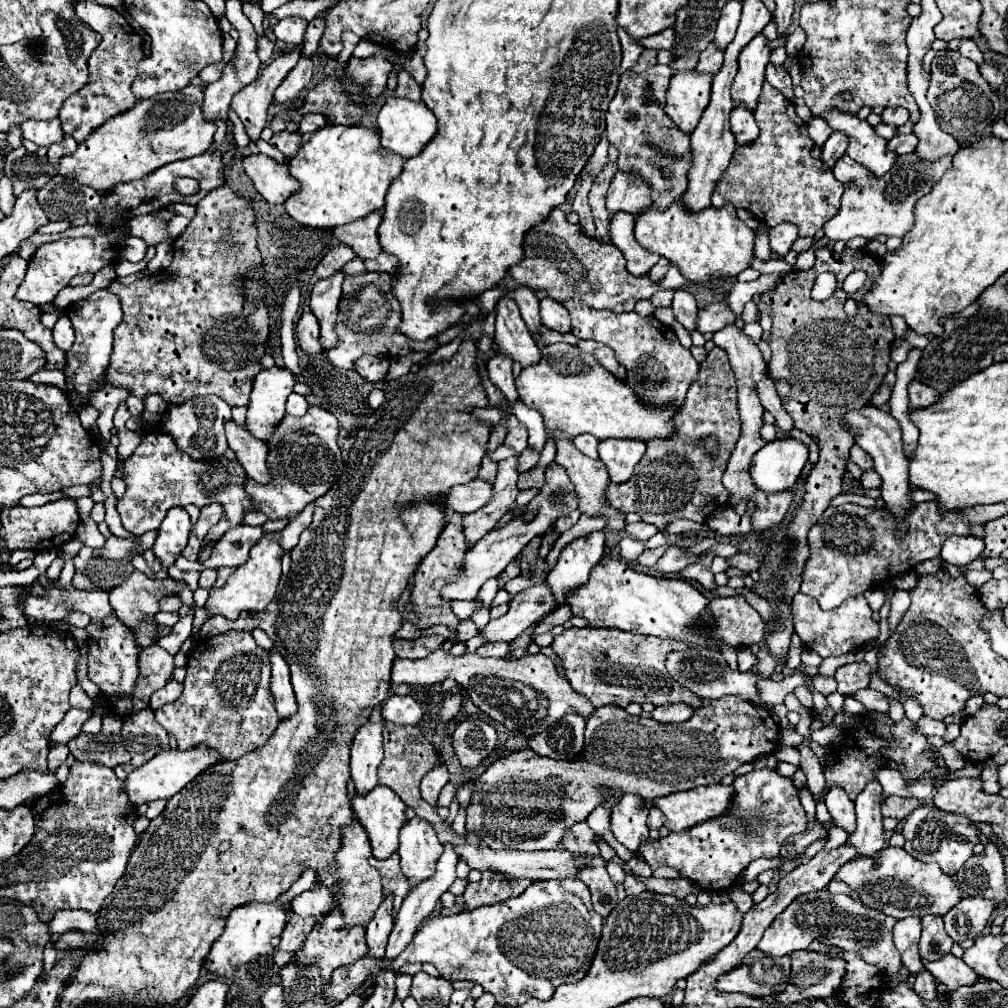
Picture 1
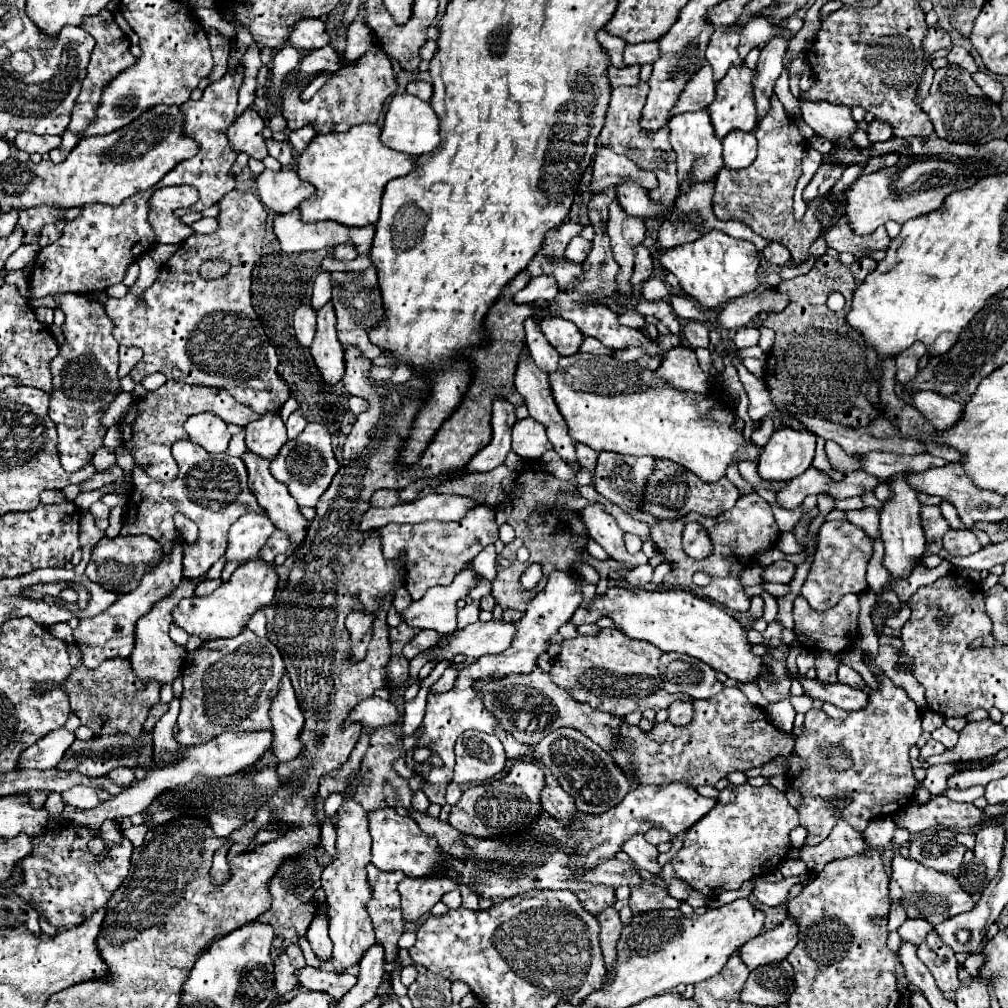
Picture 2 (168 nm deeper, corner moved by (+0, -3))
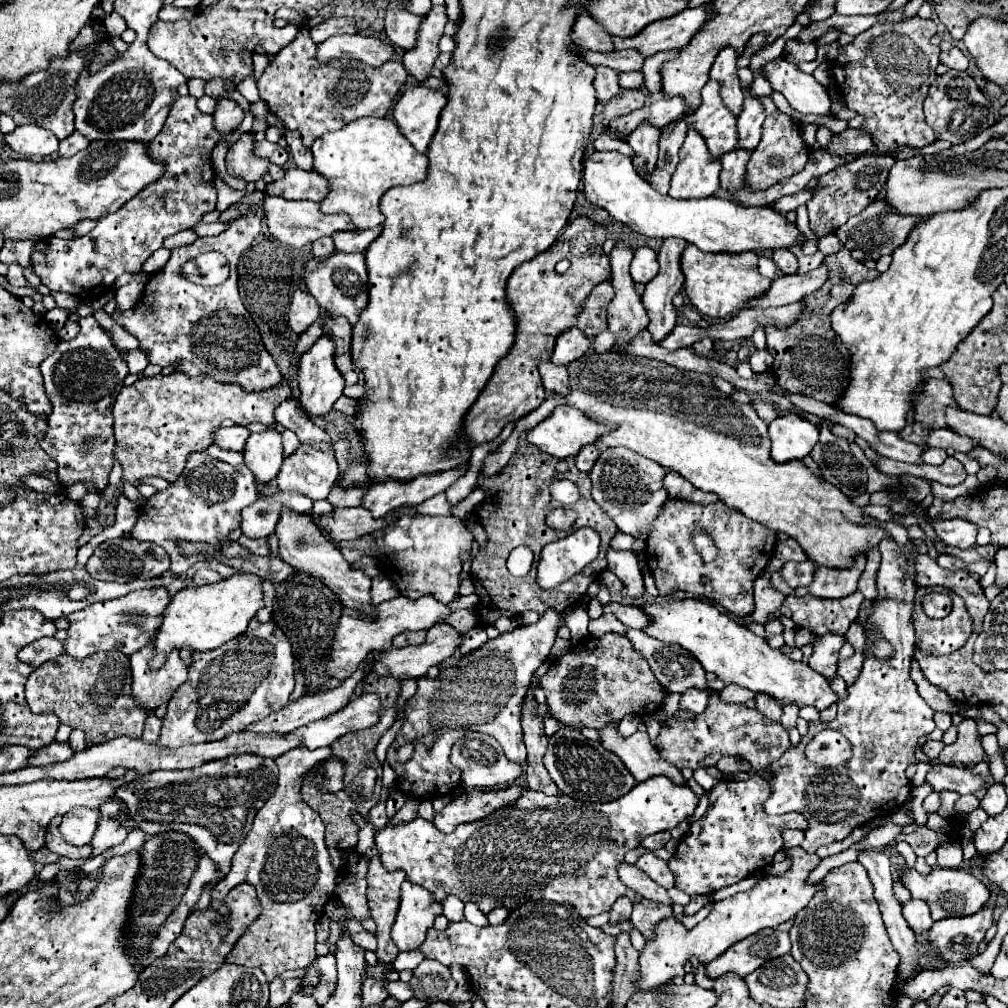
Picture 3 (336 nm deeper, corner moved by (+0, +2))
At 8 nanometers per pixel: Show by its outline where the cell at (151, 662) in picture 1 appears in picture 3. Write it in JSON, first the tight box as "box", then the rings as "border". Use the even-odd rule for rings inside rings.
{"box":[25,651,147,747],"border":[[[117,651],[93,653],[83,661],[59,655],[37,667],[25,685],[25,697],[33,713],[55,713],[61,725],[81,729],[87,747],[101,745],[117,737],[139,739],[147,713],[137,709],[131,695],[129,657]]]}

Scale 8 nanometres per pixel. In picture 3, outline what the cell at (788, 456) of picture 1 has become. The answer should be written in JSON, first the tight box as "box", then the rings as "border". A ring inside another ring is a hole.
{"box":[769,413,819,463],"border":[[[783,413],[775,421],[769,423],[769,437],[771,437],[771,443],[773,443],[771,459],[777,461],[777,463],[785,463],[785,461],[803,459],[805,455],[809,455],[813,445],[817,443],[819,429],[817,429],[817,425],[813,425],[807,419],[799,417],[797,413]]]}

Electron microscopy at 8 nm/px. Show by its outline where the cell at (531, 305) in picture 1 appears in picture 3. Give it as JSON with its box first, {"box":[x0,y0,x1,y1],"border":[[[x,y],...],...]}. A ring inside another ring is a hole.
{"box":[539,361,569,395],"border":[[[551,361],[539,365],[539,375],[547,393],[569,395],[569,375],[565,367],[557,367]]]}

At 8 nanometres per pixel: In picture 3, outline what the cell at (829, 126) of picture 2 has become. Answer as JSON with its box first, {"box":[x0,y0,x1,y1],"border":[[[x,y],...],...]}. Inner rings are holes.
{"box":[763,59,831,115],"border":[[[775,59],[763,65],[763,75],[771,83],[773,91],[785,95],[793,109],[799,113],[813,113],[813,115],[829,115],[831,101],[827,89],[815,81],[813,75],[803,73],[795,65],[785,59]]]}

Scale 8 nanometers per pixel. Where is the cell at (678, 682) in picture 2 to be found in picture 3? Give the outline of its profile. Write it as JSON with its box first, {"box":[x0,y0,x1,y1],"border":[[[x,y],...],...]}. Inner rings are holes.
{"box":[627,629,707,693],"border":[[[629,629],[629,631],[627,631],[627,637],[629,637],[631,645],[637,645],[635,651],[641,653],[641,655],[647,659],[647,663],[649,663],[653,675],[657,677],[657,681],[661,683],[661,687],[663,687],[665,691],[669,691],[669,693],[673,693],[673,691],[683,693],[683,691],[691,689],[691,687],[693,687],[693,689],[707,689],[705,669],[703,669],[701,663],[699,663],[695,657],[691,657],[691,653],[689,653],[687,649],[683,649],[681,645],[663,643],[663,641],[659,641],[659,639],[655,639],[655,637],[649,637],[649,635],[645,635],[643,631],[635,631],[635,629]]]}

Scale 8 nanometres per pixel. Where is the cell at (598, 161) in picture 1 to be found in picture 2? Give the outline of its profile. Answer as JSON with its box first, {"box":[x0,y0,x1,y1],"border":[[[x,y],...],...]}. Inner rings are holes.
{"box":[589,148,657,192],"border":[[[599,148],[593,164],[593,180],[589,192],[599,192],[613,182],[635,182],[645,190],[653,190],[657,186],[657,178],[651,172],[637,168],[629,158],[615,154],[611,148]]]}

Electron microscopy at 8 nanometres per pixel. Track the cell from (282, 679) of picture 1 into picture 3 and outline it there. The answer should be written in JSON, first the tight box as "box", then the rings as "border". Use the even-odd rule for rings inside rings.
{"box":[209,747,337,983],"border":[[[321,747],[315,751],[291,749],[275,759],[279,767],[277,789],[255,815],[249,835],[233,857],[229,875],[211,889],[209,907],[219,913],[219,921],[227,921],[231,913],[225,907],[227,893],[241,883],[255,887],[261,903],[261,915],[251,921],[225,961],[261,969],[267,983],[287,969],[303,969],[315,961],[315,923],[321,919],[325,903],[329,903],[329,899],[335,895],[337,873],[325,847],[325,827],[321,825],[317,813],[305,805],[299,793],[303,775],[309,773],[319,761],[327,759],[329,749],[331,747]]]}

